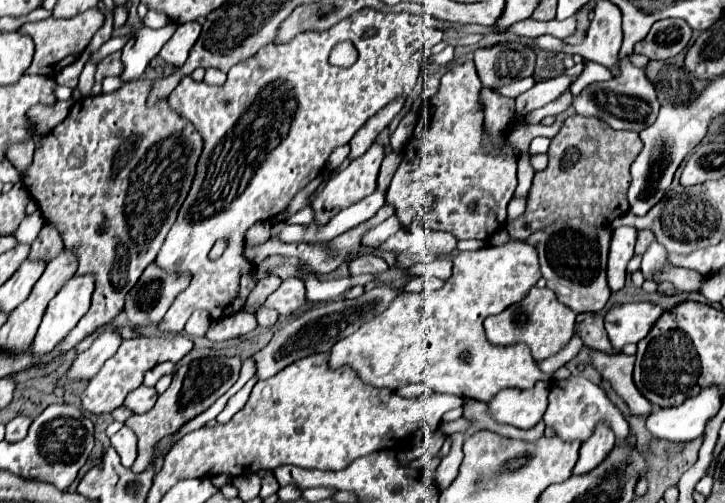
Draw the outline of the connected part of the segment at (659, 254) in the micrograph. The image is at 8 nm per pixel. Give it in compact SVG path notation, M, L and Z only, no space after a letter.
M657 240L645 250L643 262L641 262L641 270L643 270L647 280L651 280L651 268L655 268L655 264L659 264L659 260L663 260L663 256L667 256L667 252L663 250L663 246Z

